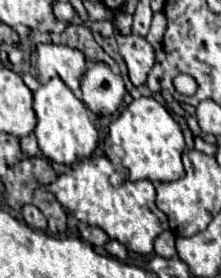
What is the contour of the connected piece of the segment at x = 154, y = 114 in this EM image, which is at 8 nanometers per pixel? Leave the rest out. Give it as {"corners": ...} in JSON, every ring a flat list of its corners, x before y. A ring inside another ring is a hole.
{"corners":[[139,97,131,105,127,105,125,111,109,123,109,131,103,143,107,157,109,151,115,151,121,165,129,171,131,181,175,181,183,175,181,155,185,149,185,141,181,127,169,115,169,111,151,97],[117,149,121,149,121,153]]}

